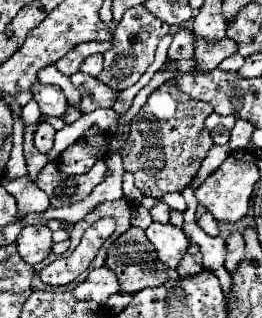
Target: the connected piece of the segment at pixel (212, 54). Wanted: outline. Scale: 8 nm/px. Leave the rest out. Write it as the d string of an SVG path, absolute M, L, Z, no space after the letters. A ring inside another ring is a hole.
M194 36L194 72L200 72L200 70L214 70L218 68L218 64L228 58L230 54L234 54L238 48L236 48L236 42L232 42L230 38L222 38L222 40L216 40L216 42L208 42L206 38L200 38L200 36Z

